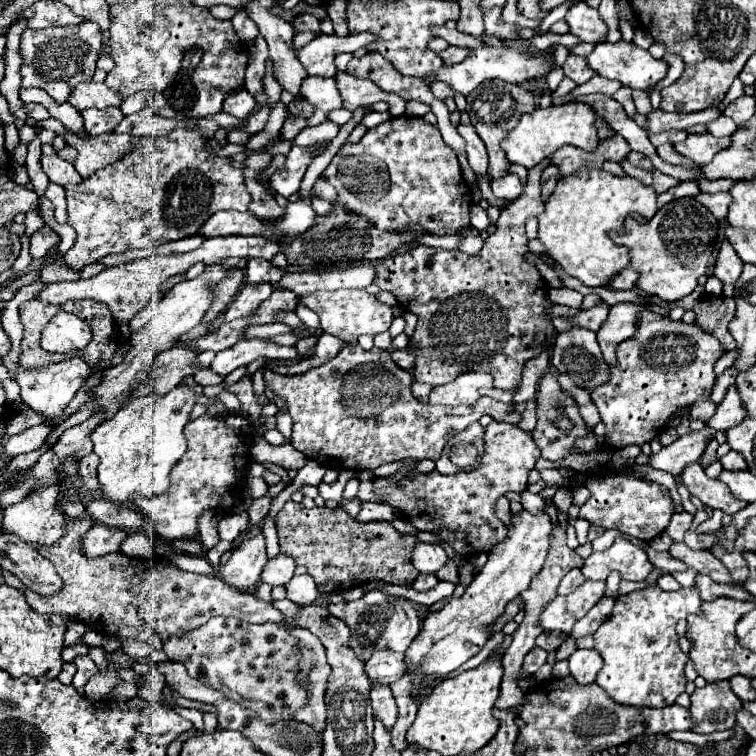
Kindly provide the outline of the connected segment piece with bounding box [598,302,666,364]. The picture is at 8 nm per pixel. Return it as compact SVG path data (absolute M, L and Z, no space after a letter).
M614 304L610 306L610 314L606 318L606 322L600 326L598 330L598 344L602 348L602 354L606 358L608 364L616 362L616 346L620 342L624 342L626 338L634 336L636 326L638 326L638 318L644 310L656 312L656 314L666 314L660 306L656 304Z

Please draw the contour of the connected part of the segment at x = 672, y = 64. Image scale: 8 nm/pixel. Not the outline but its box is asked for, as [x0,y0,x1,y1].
[650,54,684,90]

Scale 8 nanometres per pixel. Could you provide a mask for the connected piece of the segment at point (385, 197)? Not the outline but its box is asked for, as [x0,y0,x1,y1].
[310,116,472,236]

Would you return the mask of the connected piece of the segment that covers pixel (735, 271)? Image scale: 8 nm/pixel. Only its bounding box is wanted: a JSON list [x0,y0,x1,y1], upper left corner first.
[714,240,744,284]

